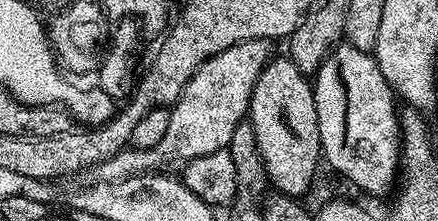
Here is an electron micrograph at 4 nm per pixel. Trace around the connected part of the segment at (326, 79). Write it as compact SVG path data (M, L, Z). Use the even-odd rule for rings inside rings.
M346 44L336 46L333 53L319 66L318 73L313 76L313 89L315 91L315 103L317 104L317 124L319 125L319 135L323 145L321 154L326 165L328 162L341 177L348 178L357 189L364 190L367 194L387 194L390 190L392 193L393 187L399 178L399 110L397 105L395 106L397 95L392 90L391 84L385 80L385 76L381 76L381 68L375 62L374 53L358 50Z

